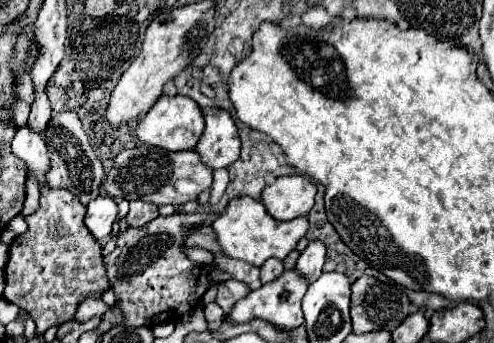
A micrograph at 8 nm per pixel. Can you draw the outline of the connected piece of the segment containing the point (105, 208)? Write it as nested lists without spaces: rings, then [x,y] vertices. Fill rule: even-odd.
[[[98,196],[86,208],[88,208],[86,212],[88,230],[98,240],[106,238],[112,232],[112,224],[116,220],[116,202],[108,196]]]

